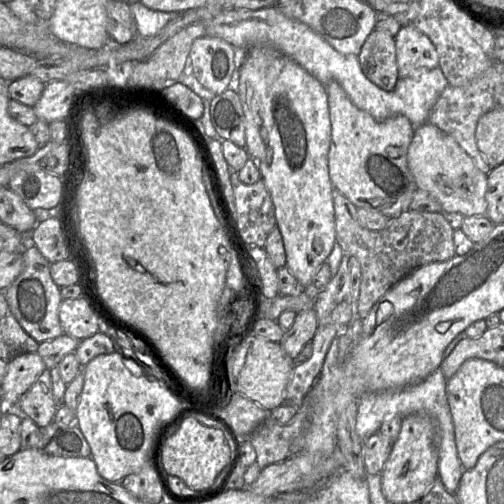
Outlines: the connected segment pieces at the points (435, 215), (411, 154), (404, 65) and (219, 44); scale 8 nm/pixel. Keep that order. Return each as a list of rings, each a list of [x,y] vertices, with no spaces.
[[[333,188],[332,198],[336,242],[343,253],[356,257],[361,266],[362,276],[356,312],[362,319],[368,315],[380,297],[416,268],[432,262],[447,261],[456,254],[454,229],[442,212],[409,209],[398,217],[389,217],[387,226],[382,230],[369,230],[358,222],[358,207],[336,188]]]
[[[431,123],[415,126],[413,139],[407,152],[408,168],[418,189],[430,193],[441,205],[442,212],[459,212],[464,217],[486,215],[487,174],[478,169],[472,158],[460,147],[456,140]]]
[[[401,26],[394,36],[399,78],[420,68],[439,66],[439,57],[432,41],[413,26]]]
[[[204,35],[196,38],[189,52],[193,75],[214,95],[224,92],[237,81],[241,56],[225,40]]]

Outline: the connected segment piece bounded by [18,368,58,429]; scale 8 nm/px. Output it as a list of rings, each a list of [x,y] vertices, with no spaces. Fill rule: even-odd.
[[[45,369],[18,403],[19,413],[31,418],[41,429],[48,426],[58,405],[53,396],[50,369]]]

